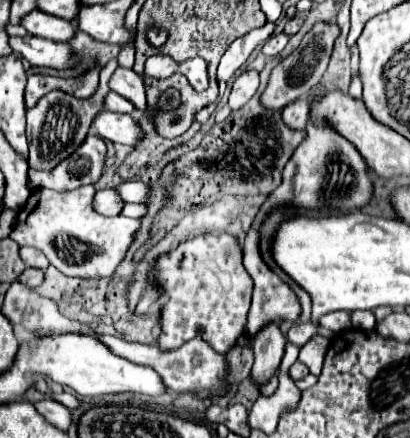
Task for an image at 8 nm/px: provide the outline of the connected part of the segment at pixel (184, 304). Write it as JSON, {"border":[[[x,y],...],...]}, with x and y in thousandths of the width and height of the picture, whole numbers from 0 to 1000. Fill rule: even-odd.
{"border":[[[488,534],[434,557],[434,566],[390,580],[371,603],[366,639],[410,676],[390,708],[395,763],[390,799],[429,799],[473,772],[473,753],[498,744],[498,781],[527,804],[551,808],[585,767],[615,680],[615,630],[590,603],[590,562],[566,534]]]}

